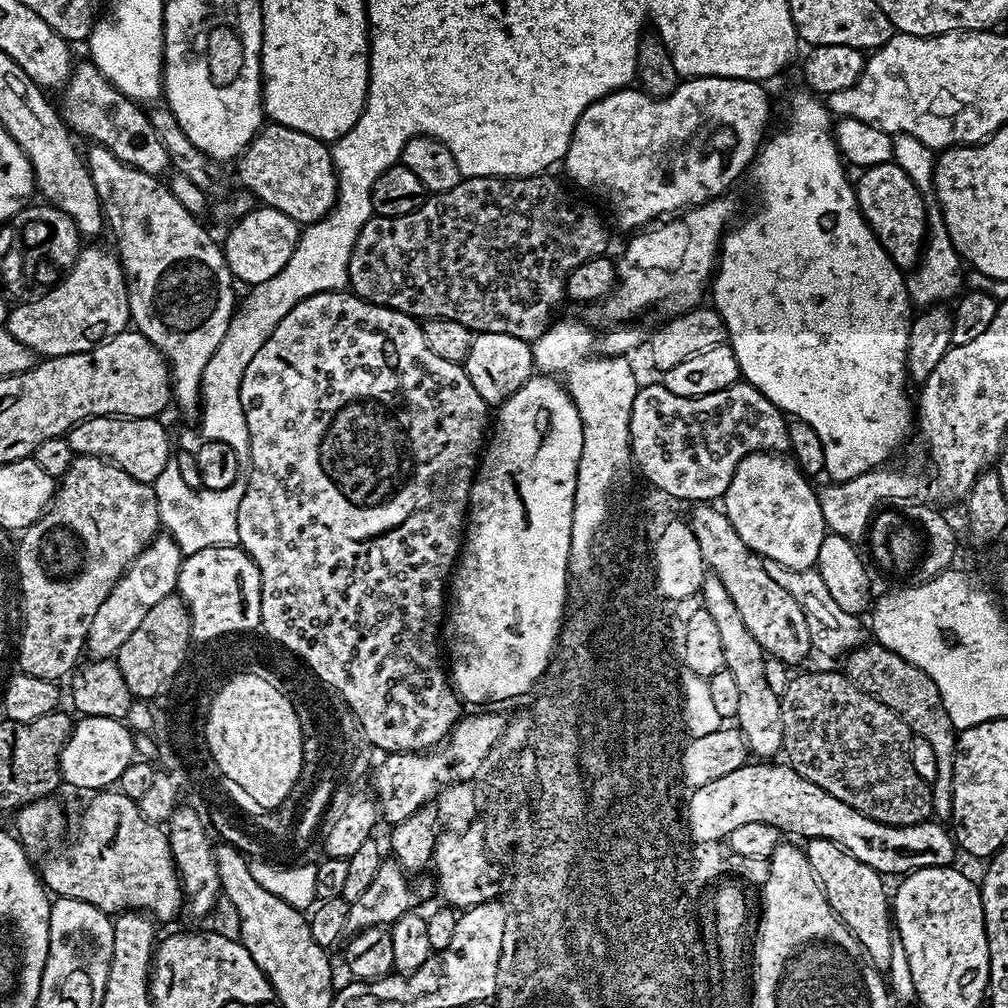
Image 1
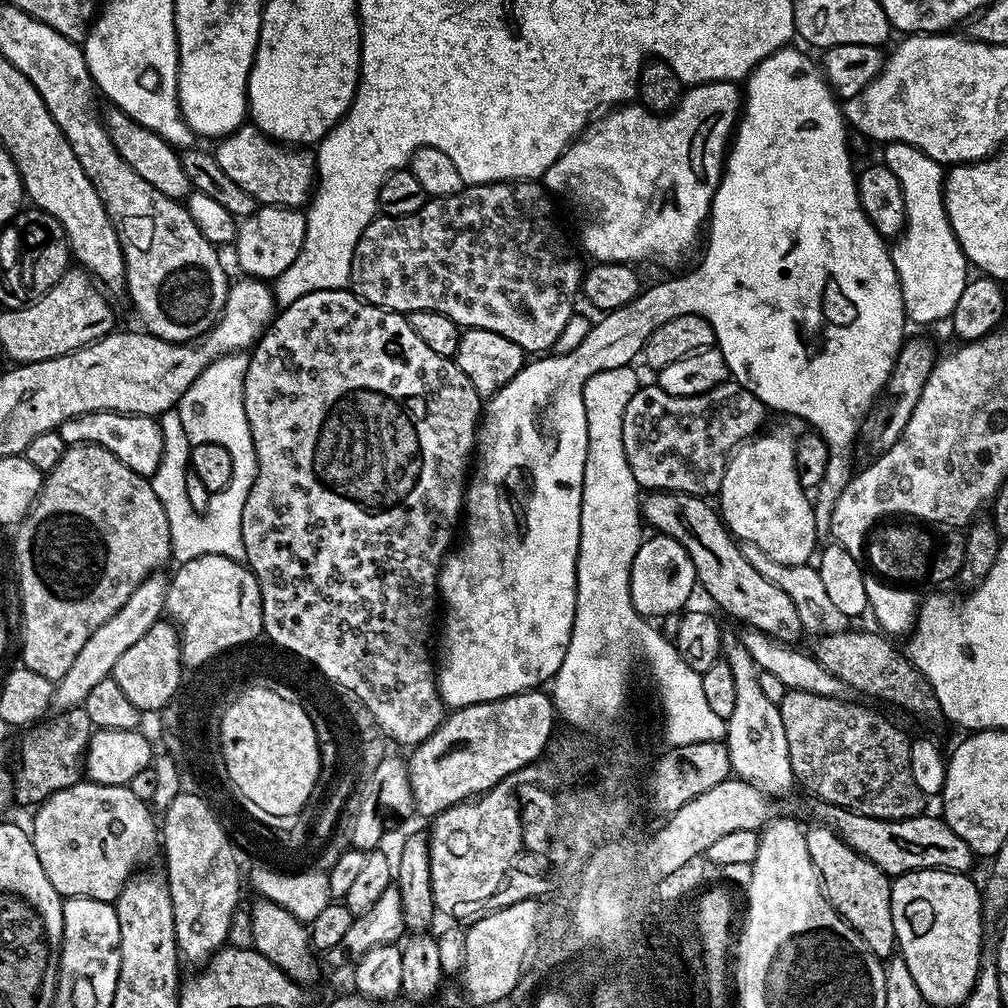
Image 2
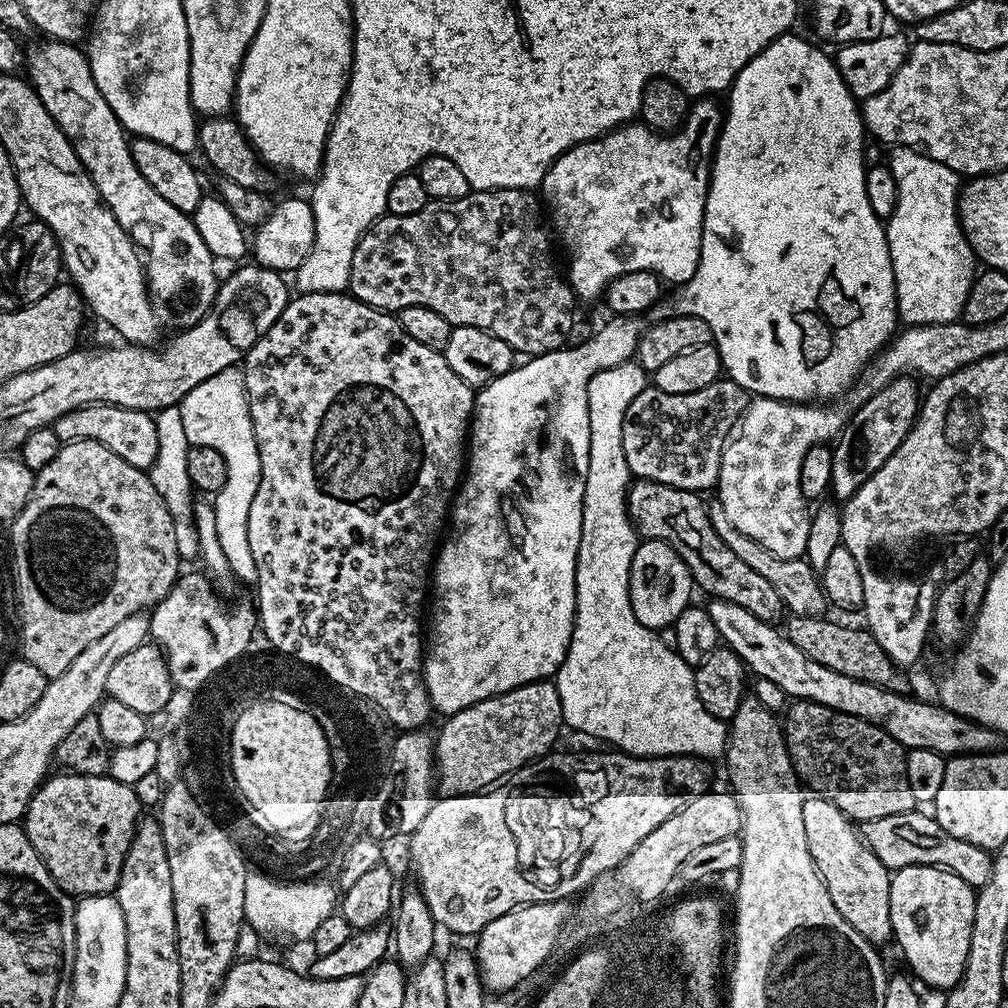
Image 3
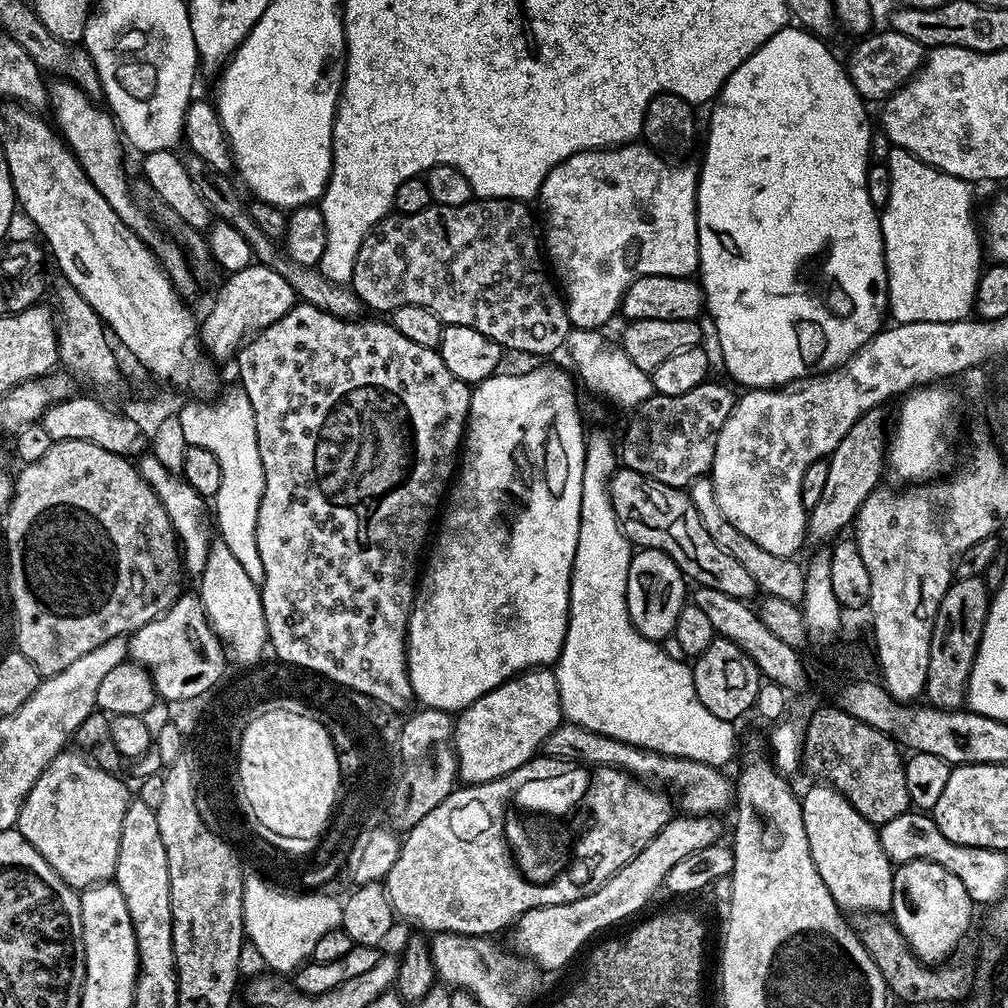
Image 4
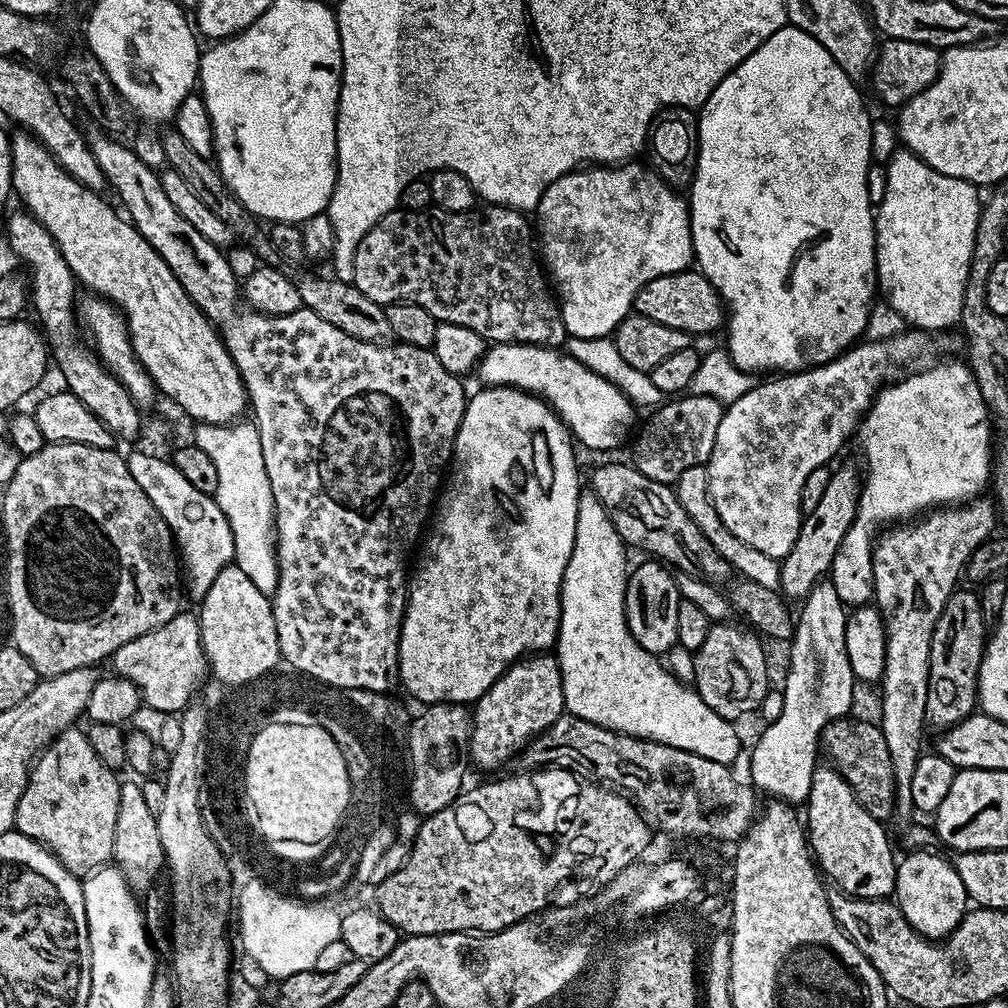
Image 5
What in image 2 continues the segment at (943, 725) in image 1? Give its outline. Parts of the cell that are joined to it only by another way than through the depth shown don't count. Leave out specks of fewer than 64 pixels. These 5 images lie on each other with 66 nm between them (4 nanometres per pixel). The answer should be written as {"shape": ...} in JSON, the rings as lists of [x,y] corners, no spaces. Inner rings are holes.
{"shape":[[[832,632],[821,635],[816,644],[814,655],[826,671],[838,678],[845,689],[853,688],[864,696],[873,696],[884,704],[893,704],[928,724],[936,724],[942,720],[938,694],[934,694],[934,686],[913,665],[903,651],[900,652],[891,644],[887,635],[876,632]]]}

